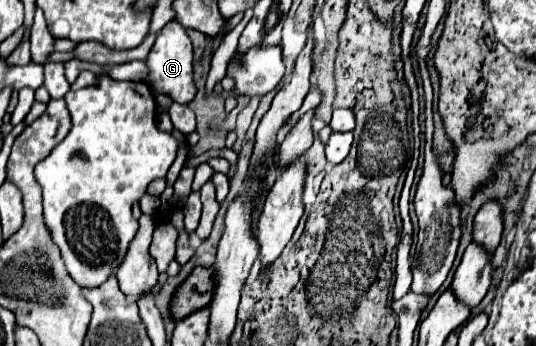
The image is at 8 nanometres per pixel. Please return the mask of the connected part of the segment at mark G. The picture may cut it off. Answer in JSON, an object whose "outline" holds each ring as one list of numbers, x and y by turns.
{"outline":[[171,21,159,31,157,41,147,57,147,67,149,67,147,85,151,85,153,93,167,95,181,105,187,105,189,101,193,101,197,93,197,87,193,81,193,49,191,49,191,39,185,33,183,25,179,25,177,21]]}

